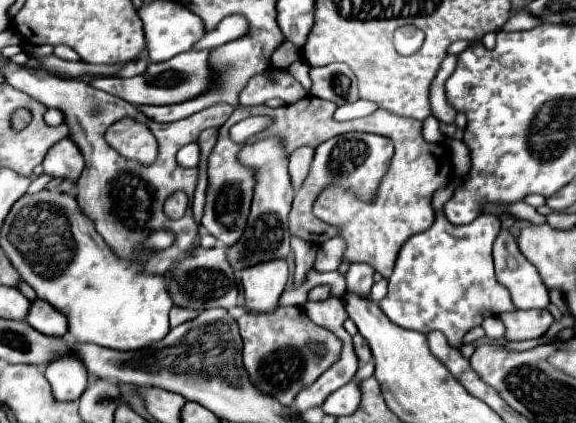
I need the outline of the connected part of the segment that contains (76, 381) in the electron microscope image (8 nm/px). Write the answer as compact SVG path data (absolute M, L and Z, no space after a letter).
M61 357L45 367L45 377L57 401L77 401L87 387L87 369L75 357Z

